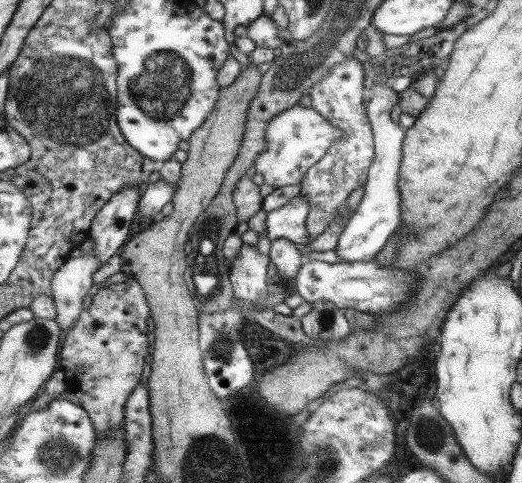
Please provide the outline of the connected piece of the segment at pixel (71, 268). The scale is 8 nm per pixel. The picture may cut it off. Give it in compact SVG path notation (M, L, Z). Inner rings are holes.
M87 238L81 245L83 255L80 258L69 258L62 268L55 274L52 283L57 317L55 320L63 327L63 331L69 331L75 327L75 321L79 319L84 310L83 300L93 286L93 274L98 272L102 263L95 257L95 244Z

